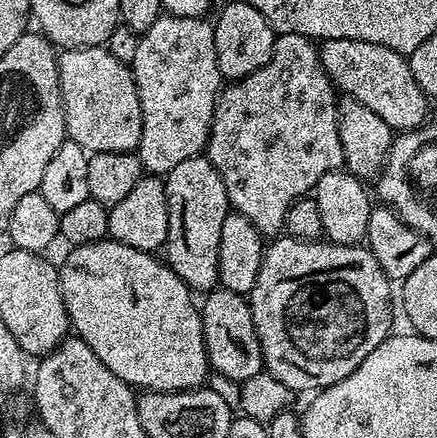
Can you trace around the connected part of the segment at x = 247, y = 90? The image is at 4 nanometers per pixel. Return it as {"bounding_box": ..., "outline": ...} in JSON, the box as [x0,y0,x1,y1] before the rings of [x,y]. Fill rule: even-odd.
{"bounding_box":[203,33,345,239],"outline":[[[294,33],[276,34],[273,58],[259,71],[226,84],[217,95],[209,140],[203,153],[219,171],[232,212],[247,215],[262,238],[272,239],[285,228],[289,208],[316,189],[319,179],[345,163],[343,143],[339,141],[337,122],[338,90],[321,62],[320,48],[314,38]]]}

